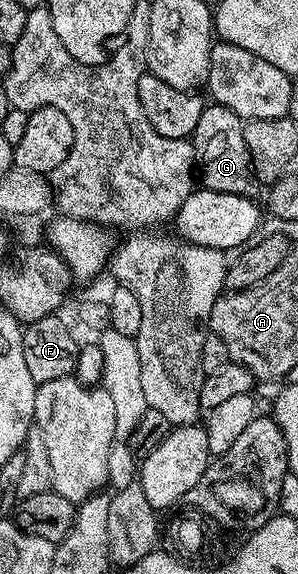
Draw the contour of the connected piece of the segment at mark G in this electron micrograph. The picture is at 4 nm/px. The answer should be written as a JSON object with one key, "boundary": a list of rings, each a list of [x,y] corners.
{"boundary":[[[212,102],[204,107],[202,118],[198,118],[198,126],[194,126],[190,137],[196,150],[198,180],[203,187],[222,194],[238,194],[249,198],[257,195],[258,185],[256,175],[252,172],[250,150],[246,150],[244,126],[245,121],[234,114],[234,110],[226,110],[226,106]]]}

